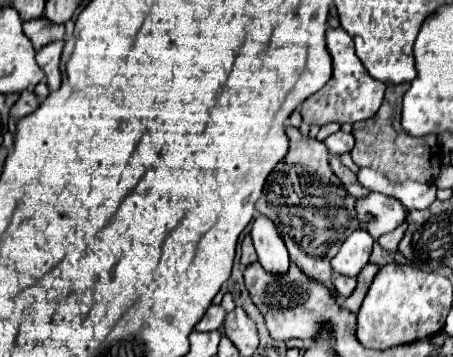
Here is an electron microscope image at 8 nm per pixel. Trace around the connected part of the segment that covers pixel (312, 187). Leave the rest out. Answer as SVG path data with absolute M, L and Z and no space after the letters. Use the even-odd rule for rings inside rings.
M288 126L286 136L290 138L290 150L282 164L266 180L266 188L256 202L256 210L270 218L282 236L290 258L296 266L312 280L324 284L330 292L338 296L332 284L330 260L340 250L340 244L348 234L362 228L356 212L356 198L352 198L342 182L330 168L330 152L324 142L302 136L298 128Z

